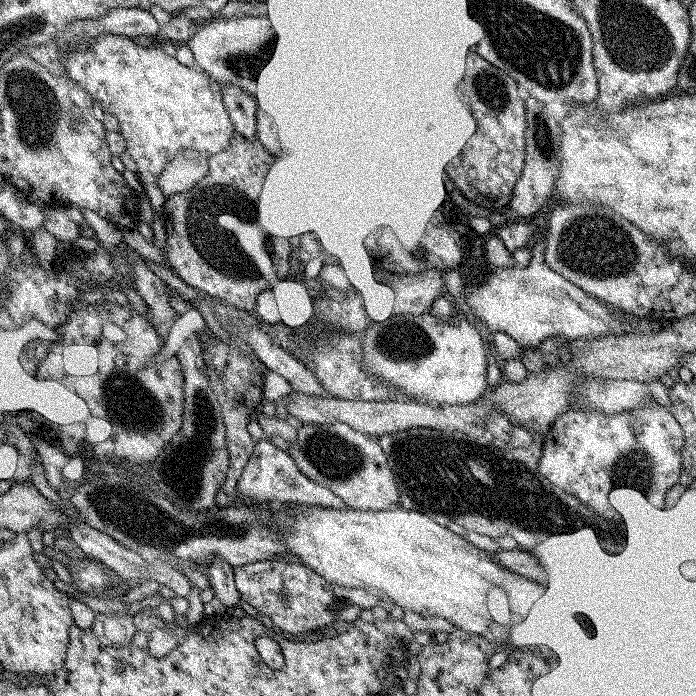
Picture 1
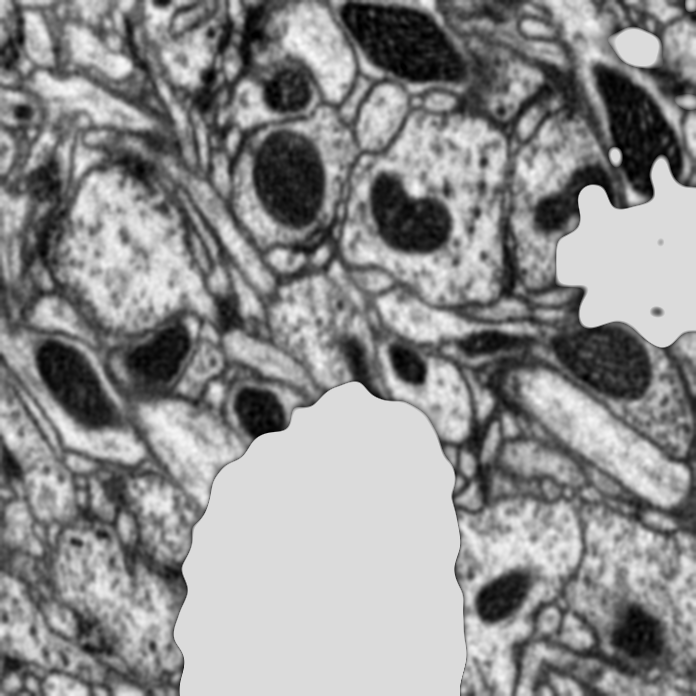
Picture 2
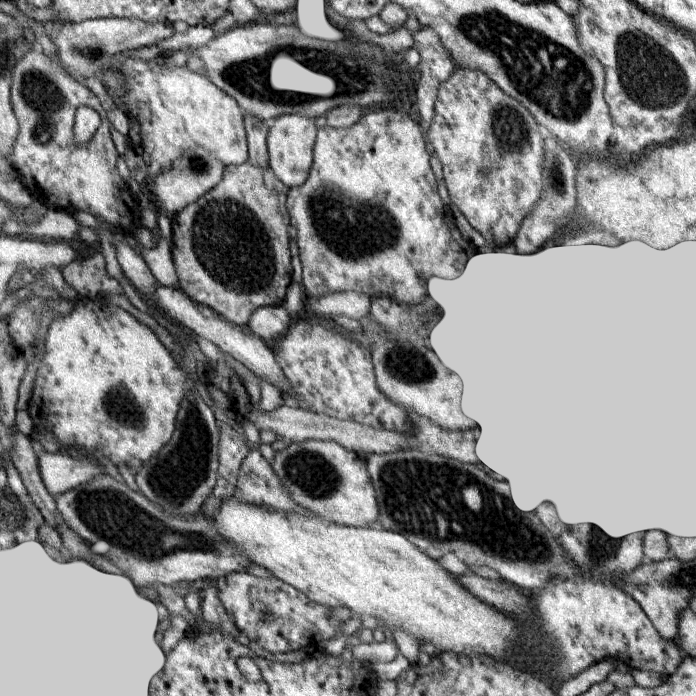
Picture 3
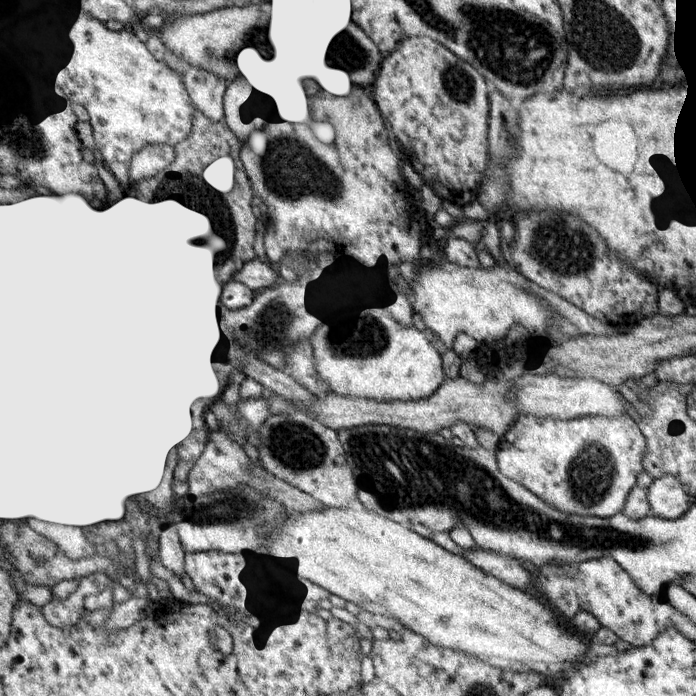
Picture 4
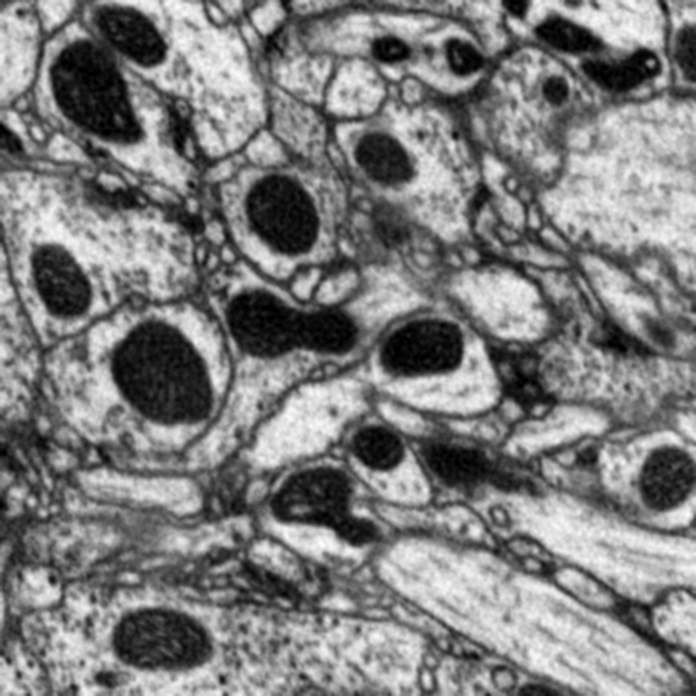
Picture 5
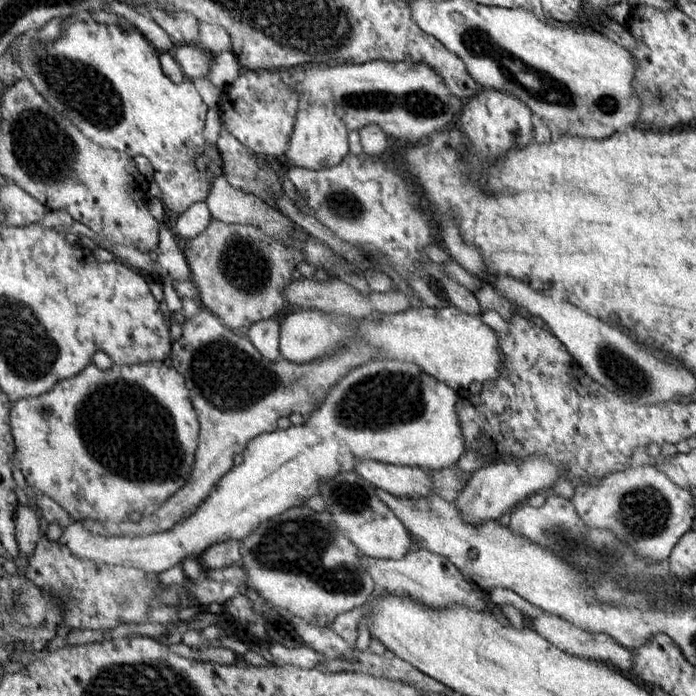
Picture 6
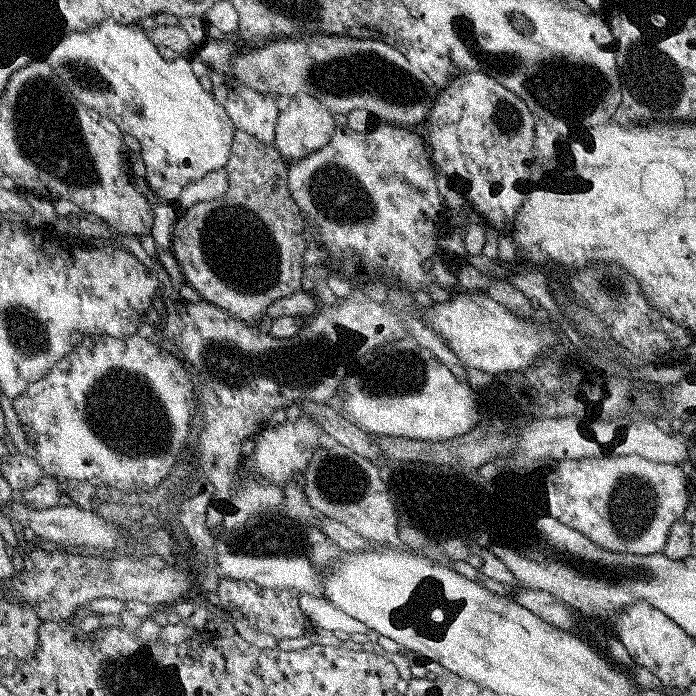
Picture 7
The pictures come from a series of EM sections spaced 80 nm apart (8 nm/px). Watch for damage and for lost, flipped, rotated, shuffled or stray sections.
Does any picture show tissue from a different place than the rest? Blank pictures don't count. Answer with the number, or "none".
none

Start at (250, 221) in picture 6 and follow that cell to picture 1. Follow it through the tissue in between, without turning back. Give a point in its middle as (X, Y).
(183, 173)

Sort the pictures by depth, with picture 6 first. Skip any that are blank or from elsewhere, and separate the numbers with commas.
6, 5, 7, 4, 1, 3, 2

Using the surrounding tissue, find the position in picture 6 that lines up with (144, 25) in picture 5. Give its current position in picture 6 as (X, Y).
(100, 82)

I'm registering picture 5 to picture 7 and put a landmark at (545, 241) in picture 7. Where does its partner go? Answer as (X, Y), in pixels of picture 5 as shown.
(585, 215)

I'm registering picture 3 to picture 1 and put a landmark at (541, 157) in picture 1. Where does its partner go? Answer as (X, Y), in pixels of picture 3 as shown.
(550, 190)

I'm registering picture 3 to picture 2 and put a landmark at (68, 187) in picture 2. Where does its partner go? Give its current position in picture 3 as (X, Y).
(34, 345)

